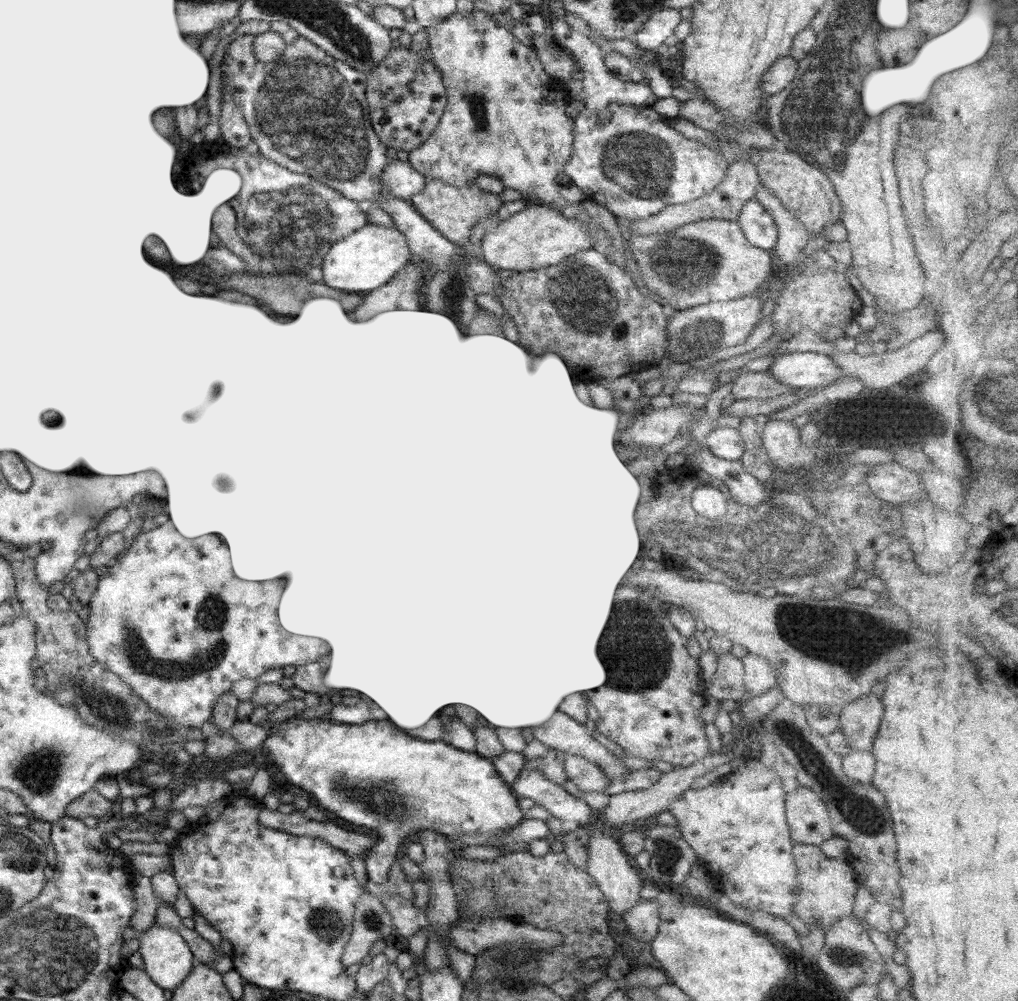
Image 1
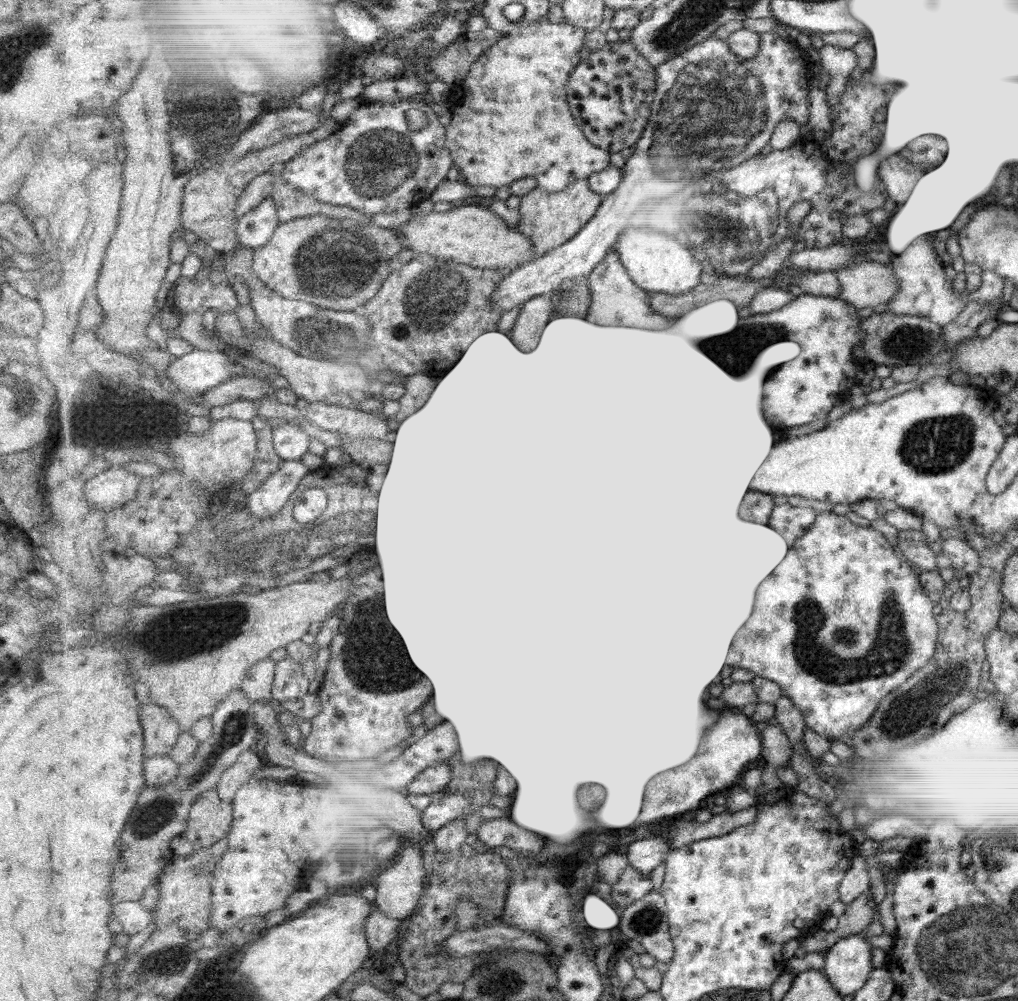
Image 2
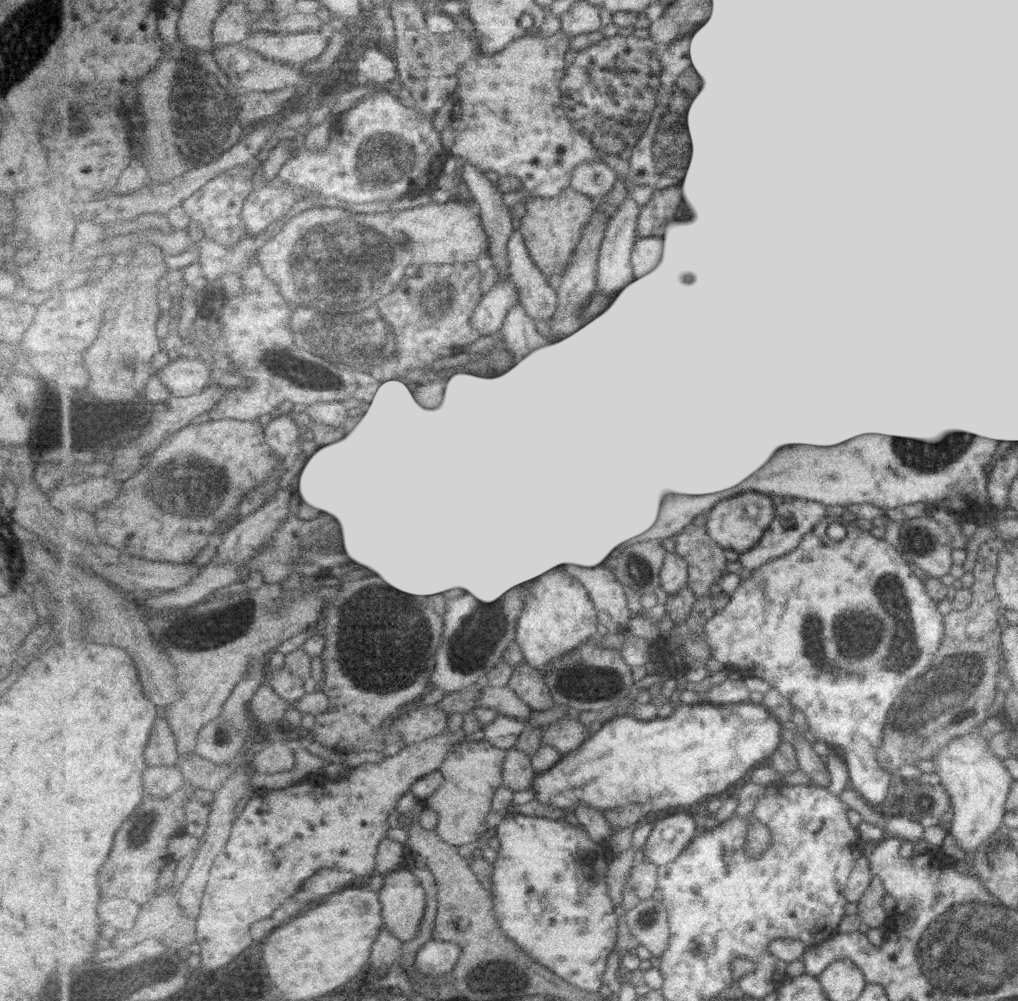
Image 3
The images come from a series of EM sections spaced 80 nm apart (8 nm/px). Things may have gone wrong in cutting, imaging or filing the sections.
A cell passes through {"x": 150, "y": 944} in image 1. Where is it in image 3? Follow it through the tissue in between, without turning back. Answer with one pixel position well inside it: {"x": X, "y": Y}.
{"x": 843, "y": 982}

